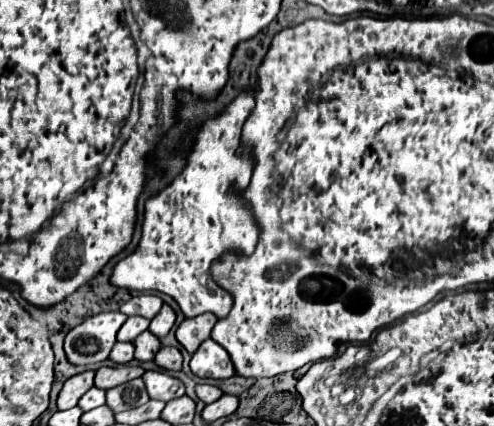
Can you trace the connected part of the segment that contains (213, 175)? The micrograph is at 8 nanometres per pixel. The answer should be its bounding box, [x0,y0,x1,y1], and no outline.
[111,93,259,317]

